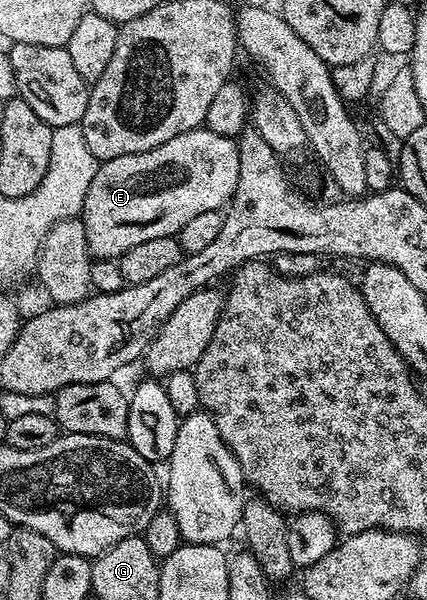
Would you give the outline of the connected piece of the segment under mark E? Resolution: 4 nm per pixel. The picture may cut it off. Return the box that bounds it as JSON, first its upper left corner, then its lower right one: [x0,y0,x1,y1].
[81,128,240,260]

